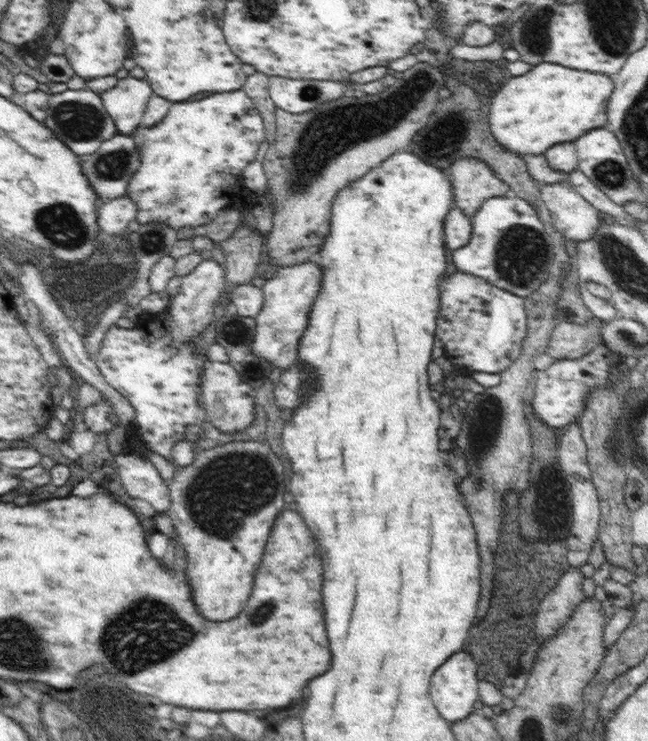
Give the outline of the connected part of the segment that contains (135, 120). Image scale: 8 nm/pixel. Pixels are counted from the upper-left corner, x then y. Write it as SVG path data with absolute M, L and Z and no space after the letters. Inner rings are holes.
M127 76L99 95L117 134L131 136L139 128L147 102L154 92L144 78Z

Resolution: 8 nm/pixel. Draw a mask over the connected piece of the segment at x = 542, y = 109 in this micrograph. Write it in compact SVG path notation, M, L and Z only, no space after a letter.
M542 62L522 76L511 77L491 98L488 115L492 136L510 152L522 157L526 154L545 154L546 150L556 143L573 142L589 130L606 128L607 102L614 87L611 76Z

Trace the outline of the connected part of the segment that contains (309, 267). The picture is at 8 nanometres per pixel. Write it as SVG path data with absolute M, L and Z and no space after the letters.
M313 259L290 267L280 267L273 278L266 279L261 287L263 305L255 316L254 344L252 353L263 360L288 370L297 362L300 340L308 326L308 313L317 297L322 281L322 267Z

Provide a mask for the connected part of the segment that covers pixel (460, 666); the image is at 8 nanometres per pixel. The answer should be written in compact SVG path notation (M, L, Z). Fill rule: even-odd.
M460 649L434 671L431 680L431 698L437 712L448 723L460 722L460 720L468 718L474 712L474 705L479 700L477 669L478 664L474 661L474 657L467 651Z

